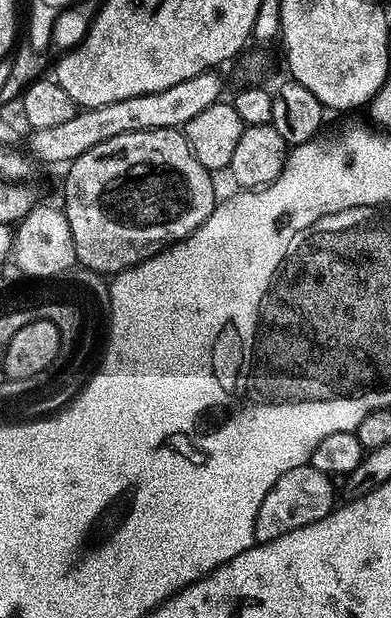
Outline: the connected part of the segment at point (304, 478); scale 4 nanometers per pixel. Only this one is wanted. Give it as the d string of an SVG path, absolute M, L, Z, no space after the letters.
M301 464L296 470L288 470L268 490L264 502L260 502L260 514L256 514L256 530L254 539L265 542L272 538L280 538L280 534L288 534L292 530L300 530L300 526L308 526L312 522L320 522L336 507L334 500L335 481L329 475L316 470L309 464Z

